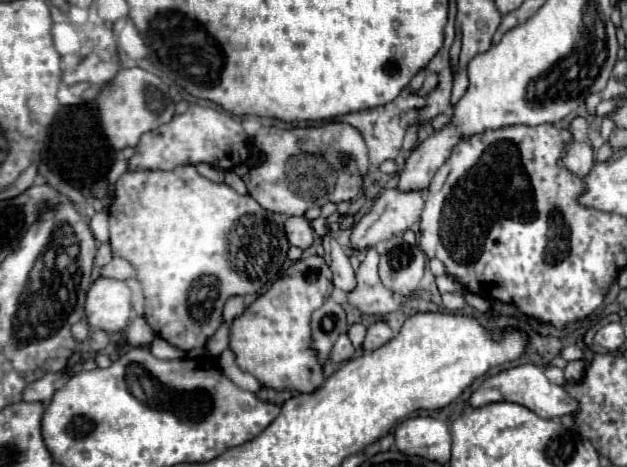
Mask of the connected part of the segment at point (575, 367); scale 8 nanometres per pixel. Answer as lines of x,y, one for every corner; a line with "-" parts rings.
573,360
565,366
565,382
577,382
581,376
583,376
583,370
585,370
585,364
583,360

